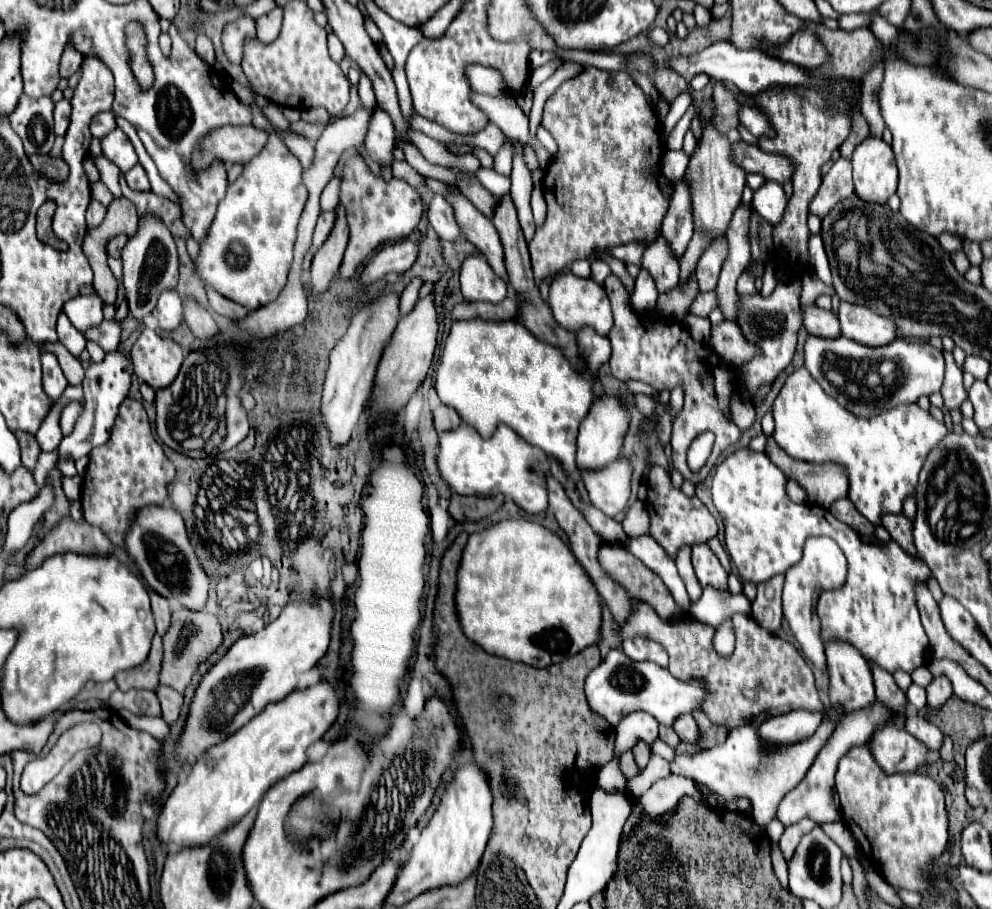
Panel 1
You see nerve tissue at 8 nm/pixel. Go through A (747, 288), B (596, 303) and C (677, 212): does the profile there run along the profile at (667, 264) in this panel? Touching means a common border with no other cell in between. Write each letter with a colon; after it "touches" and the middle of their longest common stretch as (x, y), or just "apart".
A: apart
B: apart
C: touches (670, 246)

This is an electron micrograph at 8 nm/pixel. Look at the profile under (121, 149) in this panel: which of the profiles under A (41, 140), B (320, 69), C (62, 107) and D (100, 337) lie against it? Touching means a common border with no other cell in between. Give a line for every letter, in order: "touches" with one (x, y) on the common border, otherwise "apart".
A: apart
B: apart
C: apart
D: apart

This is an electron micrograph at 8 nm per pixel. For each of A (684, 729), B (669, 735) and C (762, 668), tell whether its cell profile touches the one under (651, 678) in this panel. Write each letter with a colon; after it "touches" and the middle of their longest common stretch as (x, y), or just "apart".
A: touches (680, 716)
B: touches (665, 724)
C: touches (691, 677)

